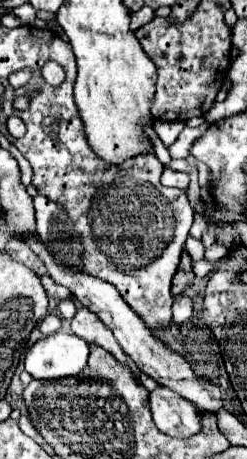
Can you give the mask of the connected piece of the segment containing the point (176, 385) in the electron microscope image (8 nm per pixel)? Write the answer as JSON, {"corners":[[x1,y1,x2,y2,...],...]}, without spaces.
{"corners":[[35,237,35,239,27,239,25,241,33,253,37,253,41,257,41,261,45,263,47,271,49,271,49,277,57,283,57,285,63,285,67,287,89,311,93,311,95,315,101,317,101,321,113,331,115,339,119,341,119,345,123,347,123,351,135,361,135,365,145,371,149,377,153,377,159,385,165,385,173,391,177,391,181,397,185,397,187,401,195,403,197,409,203,409,203,411,211,411,211,413,217,413,223,409,223,399,221,399,221,391,215,383,211,381,205,381,205,379,199,379,193,369,189,367,189,363,185,361,183,355,179,355,177,351,173,351,171,347,167,347,161,339,149,335,149,329,145,327,145,323,141,323,141,317,135,313,135,311,129,311,129,305,121,299,119,291,109,285,107,281,101,281,81,269,71,269,71,267,63,267,59,265,53,255,47,251,47,247]]}

